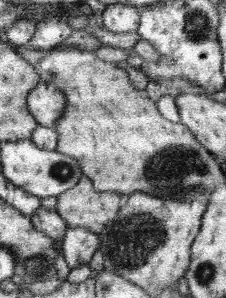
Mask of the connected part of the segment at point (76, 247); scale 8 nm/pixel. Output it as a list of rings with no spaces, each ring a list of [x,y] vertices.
[[[69,227],[62,238],[62,254],[68,266],[78,268],[82,264],[90,264],[90,260],[100,249],[99,233],[93,233],[86,228]]]

